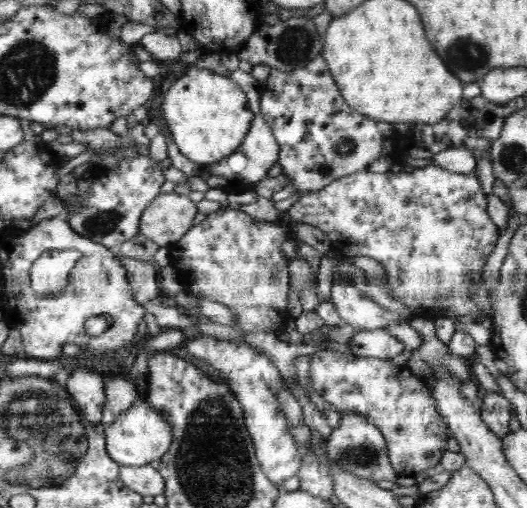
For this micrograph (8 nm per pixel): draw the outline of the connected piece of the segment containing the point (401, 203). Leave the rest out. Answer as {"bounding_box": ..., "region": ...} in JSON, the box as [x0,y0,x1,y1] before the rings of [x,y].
{"bounding_box":[288,164,500,319],"region":[[[431,164],[414,169],[410,174],[404,173],[403,171],[398,174],[393,174],[390,171],[386,173],[372,173],[366,170],[358,171],[358,173],[335,180],[335,182],[324,187],[323,190],[300,197],[300,200],[288,210],[288,214],[292,218],[292,221],[296,223],[310,224],[322,230],[322,232],[326,234],[327,241],[331,243],[331,249],[334,250],[338,256],[353,258],[368,256],[380,262],[380,265],[388,272],[388,284],[392,286],[392,296],[394,296],[396,300],[404,302],[406,306],[410,306],[410,308],[419,311],[414,312],[414,315],[412,315],[410,319],[426,319],[426,316],[432,316],[432,314],[436,314],[436,312],[421,312],[422,310],[444,310],[444,314],[448,314],[448,312],[456,312],[456,314],[476,312],[476,303],[473,302],[473,298],[471,298],[473,288],[484,281],[482,275],[483,266],[490,254],[494,252],[496,240],[500,238],[496,224],[490,220],[490,216],[488,216],[488,212],[486,212],[486,200],[484,200],[484,198],[486,198],[486,194],[484,194],[484,190],[480,188],[480,184],[478,184],[474,172],[468,171],[468,173],[461,173],[460,171],[448,171],[442,166]]]}

